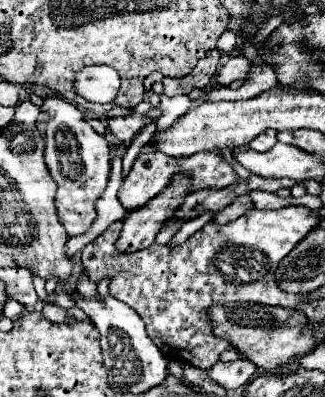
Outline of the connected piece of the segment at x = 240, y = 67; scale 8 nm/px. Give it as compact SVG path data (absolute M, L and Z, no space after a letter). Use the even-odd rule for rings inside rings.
M245 54L229 56L229 60L221 66L217 74L217 82L223 86L229 86L233 80L245 80L249 76L249 58Z

